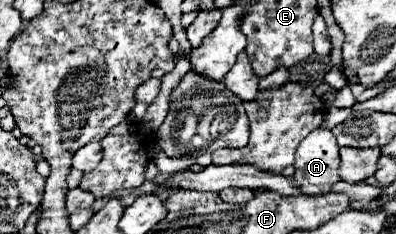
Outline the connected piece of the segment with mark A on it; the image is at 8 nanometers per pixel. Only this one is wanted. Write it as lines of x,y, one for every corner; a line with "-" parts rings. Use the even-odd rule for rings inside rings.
314,129
296,151
296,185
302,187
306,195
324,195
330,191
330,185
340,181
338,177
338,143
330,129

